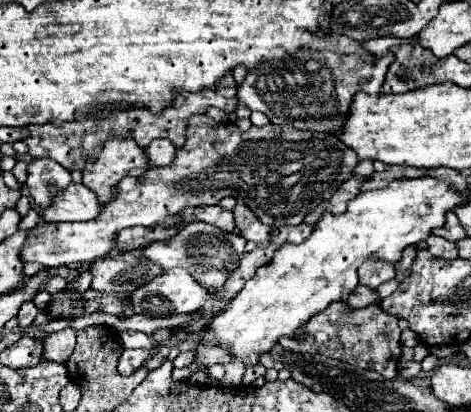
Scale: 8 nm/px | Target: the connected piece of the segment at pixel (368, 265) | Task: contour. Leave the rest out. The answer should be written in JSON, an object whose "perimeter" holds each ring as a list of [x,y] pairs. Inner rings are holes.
{"perimeter":[[[369,260],[359,268],[359,284],[367,288],[379,288],[383,282],[389,282],[395,278],[395,266],[387,262],[375,262]]]}

